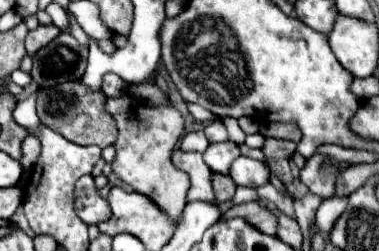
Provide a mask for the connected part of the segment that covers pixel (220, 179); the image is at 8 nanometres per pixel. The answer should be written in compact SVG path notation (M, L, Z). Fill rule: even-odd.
M212 173L212 185L214 185L214 193L216 193L218 201L230 201L234 197L236 183L228 175Z

